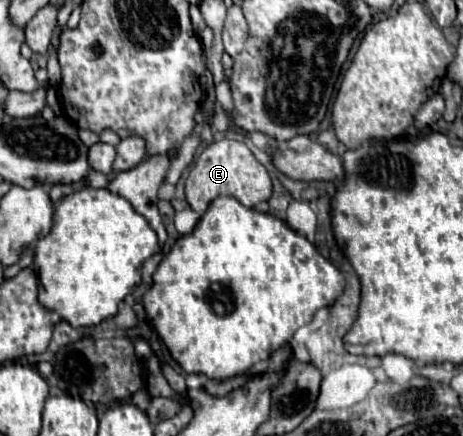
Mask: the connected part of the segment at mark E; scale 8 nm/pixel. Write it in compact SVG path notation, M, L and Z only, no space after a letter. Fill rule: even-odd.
M224 138L220 142L208 144L202 150L202 154L198 156L198 160L194 162L194 166L190 170L190 176L188 176L184 188L186 188L186 200L188 200L190 208L196 210L198 214L204 214L204 210L216 196L232 196L246 208L254 208L256 204L270 198L272 180L270 180L266 168L254 158L254 154L248 150L248 146L244 142Z

